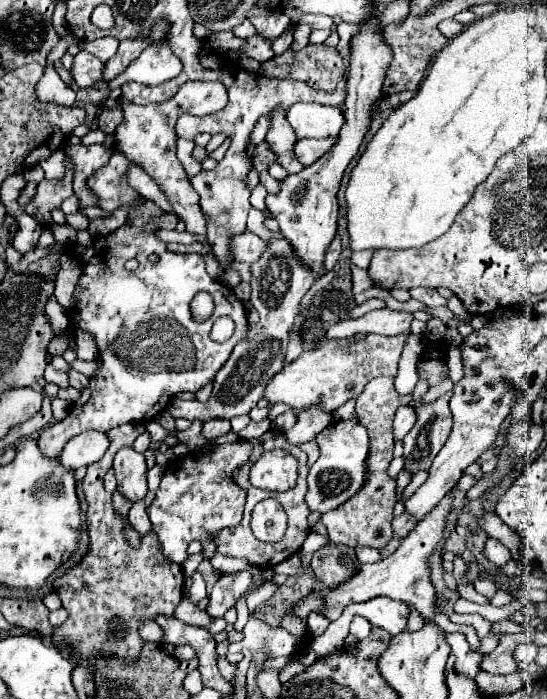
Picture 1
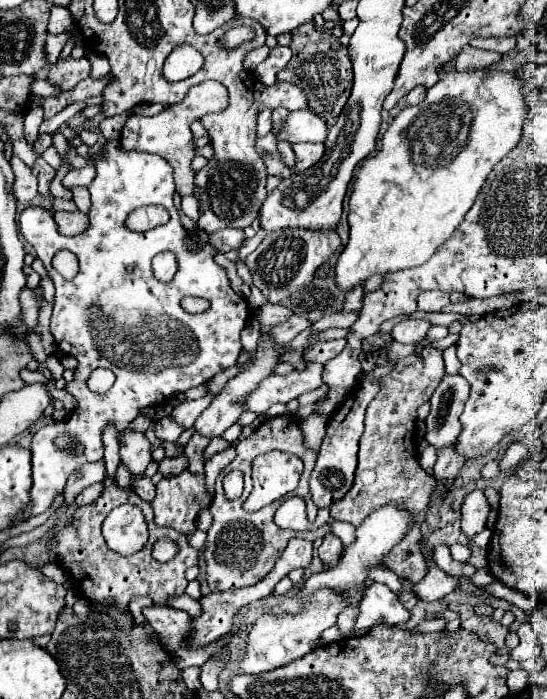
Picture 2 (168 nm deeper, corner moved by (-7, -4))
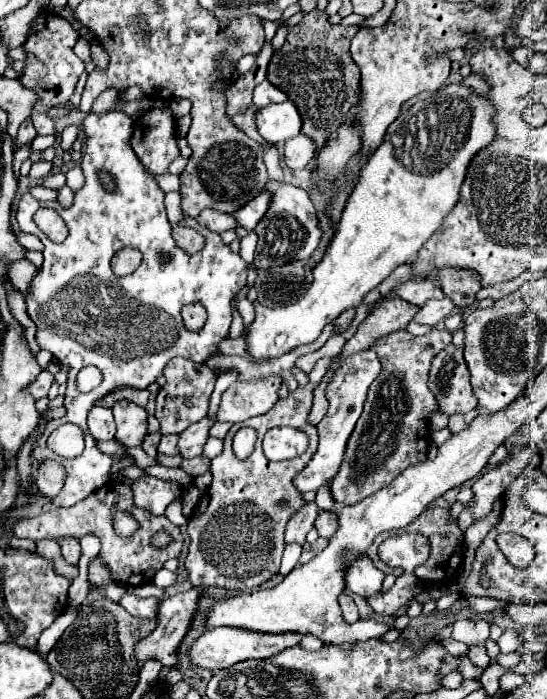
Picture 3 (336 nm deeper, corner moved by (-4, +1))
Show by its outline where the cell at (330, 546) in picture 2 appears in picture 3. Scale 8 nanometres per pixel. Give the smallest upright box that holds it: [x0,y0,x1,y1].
[315,511,337,539]

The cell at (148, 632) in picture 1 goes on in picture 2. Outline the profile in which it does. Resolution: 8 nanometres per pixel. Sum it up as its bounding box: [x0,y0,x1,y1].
[130,596,152,624]

